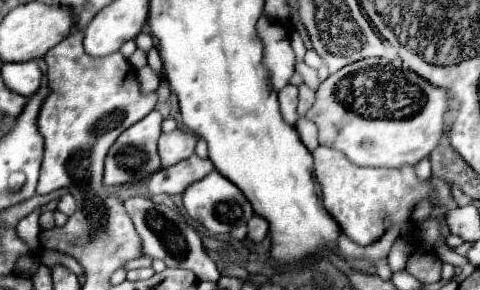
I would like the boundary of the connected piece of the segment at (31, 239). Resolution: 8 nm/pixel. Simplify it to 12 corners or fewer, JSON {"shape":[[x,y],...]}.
{"shape":[[36,208],[16,226],[17,233],[31,250],[40,249],[39,217]]}

